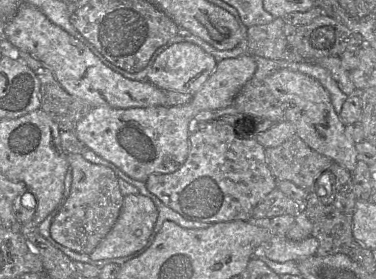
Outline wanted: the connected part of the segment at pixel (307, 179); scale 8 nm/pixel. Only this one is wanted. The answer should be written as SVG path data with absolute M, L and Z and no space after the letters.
M293 135L279 146L264 147L265 163L276 180L294 183L305 192L313 191L319 175L333 163L328 157L312 150L298 135Z

